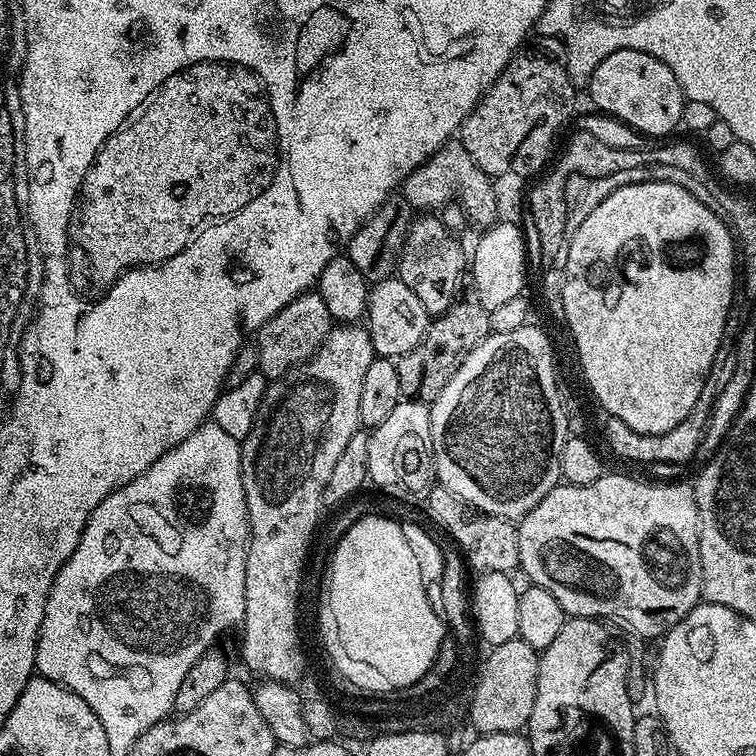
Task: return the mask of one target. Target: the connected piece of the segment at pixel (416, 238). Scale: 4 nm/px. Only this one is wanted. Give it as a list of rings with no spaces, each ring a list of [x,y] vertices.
[[[420,214],[416,221],[411,221],[406,235],[403,237],[404,249],[397,262],[398,279],[406,282],[414,294],[418,294],[418,302],[426,306],[429,317],[442,315],[447,308],[456,303],[460,288],[460,275],[466,272],[466,248],[459,244],[457,233],[446,230],[439,215]]]

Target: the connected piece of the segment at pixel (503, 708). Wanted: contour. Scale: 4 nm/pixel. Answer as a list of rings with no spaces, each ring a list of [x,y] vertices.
[[[519,638],[491,645],[487,651],[488,657],[479,661],[480,673],[471,685],[472,701],[466,715],[472,719],[471,727],[486,736],[527,729],[530,710],[534,710],[534,694],[538,692],[540,652]]]

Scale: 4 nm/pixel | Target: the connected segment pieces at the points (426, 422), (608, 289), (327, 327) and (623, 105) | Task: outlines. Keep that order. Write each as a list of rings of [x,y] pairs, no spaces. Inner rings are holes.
[[[401,399],[398,406],[386,417],[382,426],[371,429],[370,458],[368,459],[368,480],[376,483],[381,493],[395,494],[408,502],[427,497],[429,488],[434,484],[434,465],[432,463],[432,435],[430,434],[429,405],[419,400]]]
[[[646,181],[622,186],[608,198],[602,199],[594,210],[582,216],[568,247],[568,257],[564,260],[563,278],[564,320],[572,331],[572,340],[576,343],[580,368],[588,379],[588,388],[605,408],[605,413],[614,418],[622,418],[622,422],[626,422],[630,430],[638,430],[638,434],[666,434],[666,430],[674,430],[674,426],[678,426],[678,422],[682,422],[682,418],[694,410],[694,402],[698,402],[698,394],[702,394],[710,366],[721,355],[720,343],[724,340],[724,327],[729,327],[730,324],[732,298],[738,287],[738,249],[736,241],[732,239],[732,229],[718,213],[682,185],[668,181]]]
[[[309,290],[278,310],[274,318],[267,320],[255,333],[256,353],[254,359],[259,371],[269,378],[285,376],[291,368],[310,359],[322,346],[324,339],[332,333],[334,321],[326,302],[322,302],[319,291]]]
[[[614,50],[610,58],[602,58],[602,62],[598,62],[598,66],[592,72],[592,77],[587,82],[586,91],[601,113],[628,124],[645,137],[664,136],[667,132],[681,127],[680,119],[685,98],[684,91],[678,86],[678,78],[674,78],[666,62],[658,62],[658,58],[642,50]]]

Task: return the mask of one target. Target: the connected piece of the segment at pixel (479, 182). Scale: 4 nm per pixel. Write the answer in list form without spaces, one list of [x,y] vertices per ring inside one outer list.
[[[453,138],[406,177],[402,193],[410,207],[420,208],[416,210],[440,210],[445,204],[459,202],[473,225],[491,226],[498,220],[496,188],[492,184],[495,184],[493,177],[485,174],[474,162],[474,158],[466,154],[466,146],[462,146],[460,139]]]

